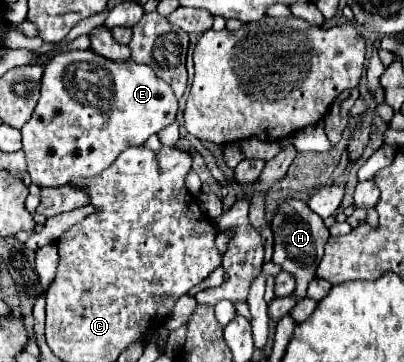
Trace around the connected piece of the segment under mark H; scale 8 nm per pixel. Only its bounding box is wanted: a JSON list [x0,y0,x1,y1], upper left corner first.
[270,199,330,301]

